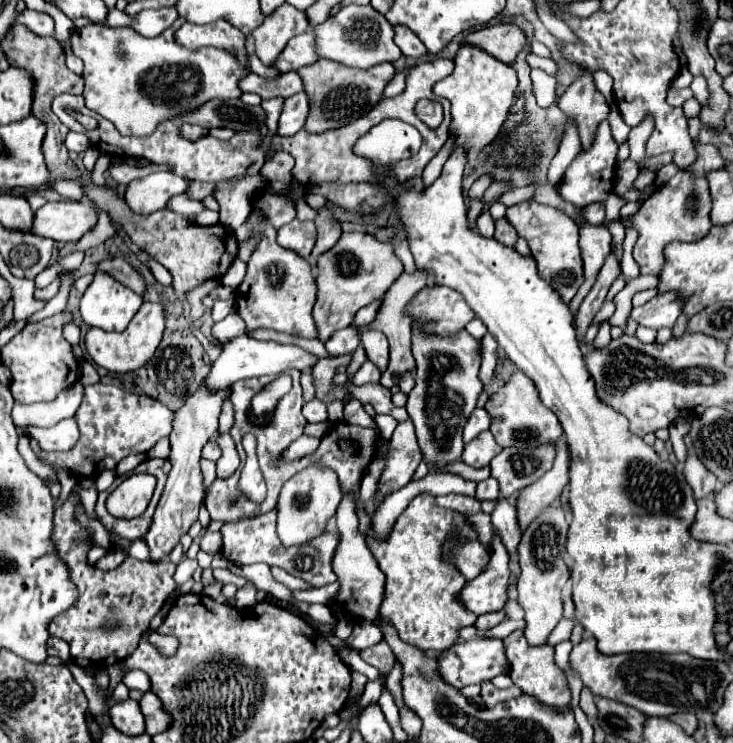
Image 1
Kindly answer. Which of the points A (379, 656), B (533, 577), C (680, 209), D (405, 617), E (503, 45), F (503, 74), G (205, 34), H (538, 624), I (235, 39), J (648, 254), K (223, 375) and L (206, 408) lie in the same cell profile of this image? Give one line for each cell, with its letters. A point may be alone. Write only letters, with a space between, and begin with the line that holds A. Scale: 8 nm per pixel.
A
B H
C J
D
E
F
G I
K
L

